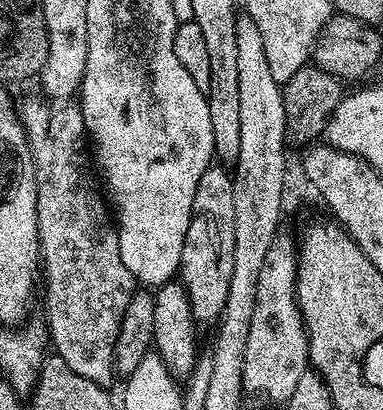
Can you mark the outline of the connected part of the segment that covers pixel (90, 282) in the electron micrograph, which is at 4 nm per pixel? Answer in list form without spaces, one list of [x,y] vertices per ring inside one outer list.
[[[37,96],[38,98],[26,98],[22,102],[22,107],[17,107],[16,114],[20,119],[22,126],[26,129],[26,141],[30,143],[30,155],[34,157],[34,172],[38,176],[38,244],[40,247],[40,266],[44,271],[44,282],[46,278],[46,319],[45,323],[48,325],[48,338],[52,343],[52,350],[57,357],[60,357],[64,360],[64,364],[68,364],[68,368],[72,368],[72,372],[78,373],[80,376],[84,376],[84,380],[92,380],[96,384],[100,384],[104,387],[109,387],[111,385],[110,381],[113,378],[116,378],[116,367],[114,365],[114,345],[116,344],[116,336],[120,332],[120,320],[124,320],[124,308],[128,308],[128,300],[132,300],[132,296],[136,293],[136,283],[134,281],[134,277],[132,276],[132,272],[128,272],[128,268],[124,268],[124,260],[120,260],[120,244],[118,243],[118,227],[116,225],[115,219],[112,217],[111,207],[108,205],[107,199],[104,197],[103,191],[99,189],[97,190],[94,187],[94,182],[90,179],[90,174],[86,171],[86,158],[82,155],[82,138],[84,142],[84,135],[86,134],[86,125],[84,124],[84,120],[82,119],[81,109],[77,105],[74,106],[66,106],[63,110],[53,110],[51,103],[47,101],[45,97]]]

